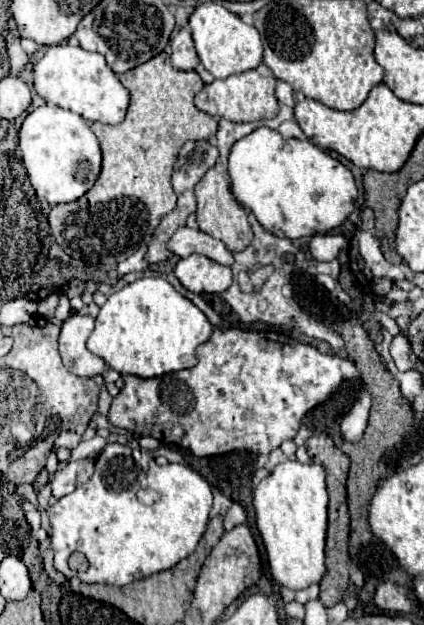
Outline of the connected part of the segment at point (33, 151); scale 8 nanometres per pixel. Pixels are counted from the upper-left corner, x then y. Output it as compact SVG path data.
M45 104L29 112L19 130L19 150L37 196L49 204L79 200L93 188L101 174L101 148L89 122L59 106Z

